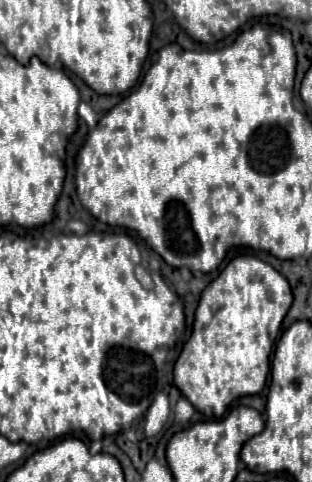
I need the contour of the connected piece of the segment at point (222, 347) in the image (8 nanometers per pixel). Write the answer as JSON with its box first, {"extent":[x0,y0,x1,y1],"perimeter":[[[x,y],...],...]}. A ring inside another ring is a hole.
{"extent":[174,256,294,420],"perimeter":[[[236,256],[228,262],[228,266],[220,272],[220,276],[208,284],[202,292],[196,320],[192,328],[190,340],[184,344],[180,358],[174,366],[174,384],[190,400],[190,404],[202,412],[210,420],[220,420],[232,402],[260,394],[266,386],[266,378],[270,372],[270,352],[280,336],[282,320],[286,318],[290,306],[294,302],[292,288],[288,280],[276,272],[270,264],[254,258],[254,256]]]}

